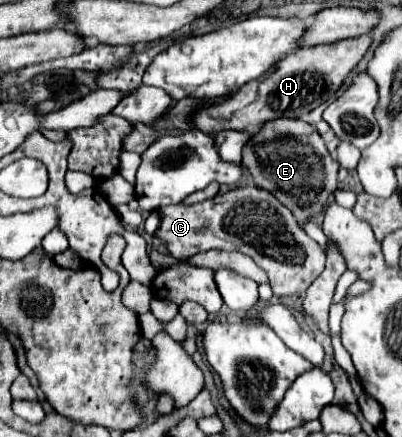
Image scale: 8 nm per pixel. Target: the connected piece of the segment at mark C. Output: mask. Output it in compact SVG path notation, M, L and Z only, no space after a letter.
M252 187L252 197L236 201L208 199L194 205L168 205L156 209L160 223L156 237L166 243L168 253L174 259L190 259L196 253L210 249L240 251L254 259L254 263L268 273L270 287L276 297L302 293L324 271L326 253L310 239L292 213L268 191Z

